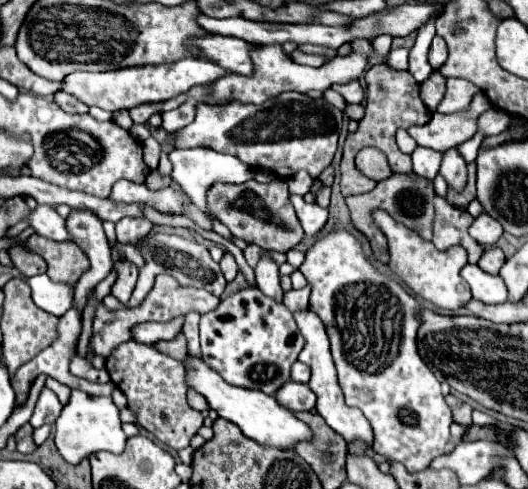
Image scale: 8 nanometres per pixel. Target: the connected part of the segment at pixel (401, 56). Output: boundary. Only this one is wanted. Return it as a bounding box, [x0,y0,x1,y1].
[385,49,407,69]

